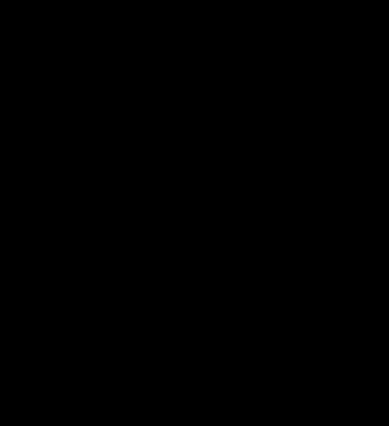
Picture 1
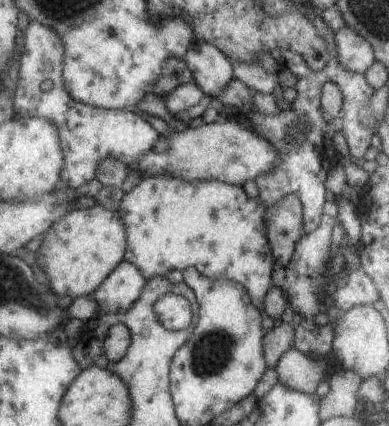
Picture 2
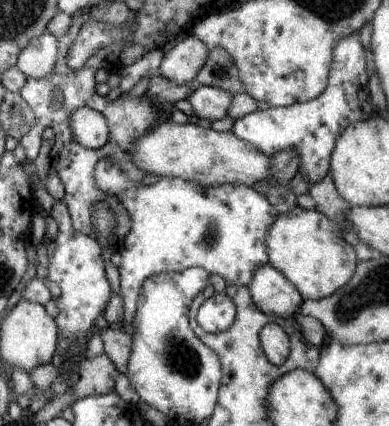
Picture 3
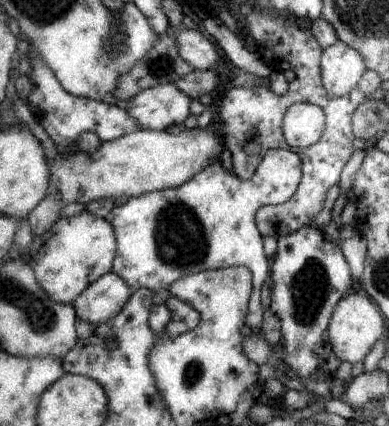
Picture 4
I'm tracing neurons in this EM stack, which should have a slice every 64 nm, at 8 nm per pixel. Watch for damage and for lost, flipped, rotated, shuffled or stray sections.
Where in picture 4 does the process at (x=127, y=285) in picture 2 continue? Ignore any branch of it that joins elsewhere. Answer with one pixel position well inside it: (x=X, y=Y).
(x=100, y=304)

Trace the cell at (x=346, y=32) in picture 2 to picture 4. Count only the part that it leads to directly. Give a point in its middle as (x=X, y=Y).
(x=340, y=67)

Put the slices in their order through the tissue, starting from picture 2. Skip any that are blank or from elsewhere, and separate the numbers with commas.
2, 3, 4

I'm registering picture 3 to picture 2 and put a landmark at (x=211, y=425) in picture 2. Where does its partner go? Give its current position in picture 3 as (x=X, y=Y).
(x=177, y=425)

